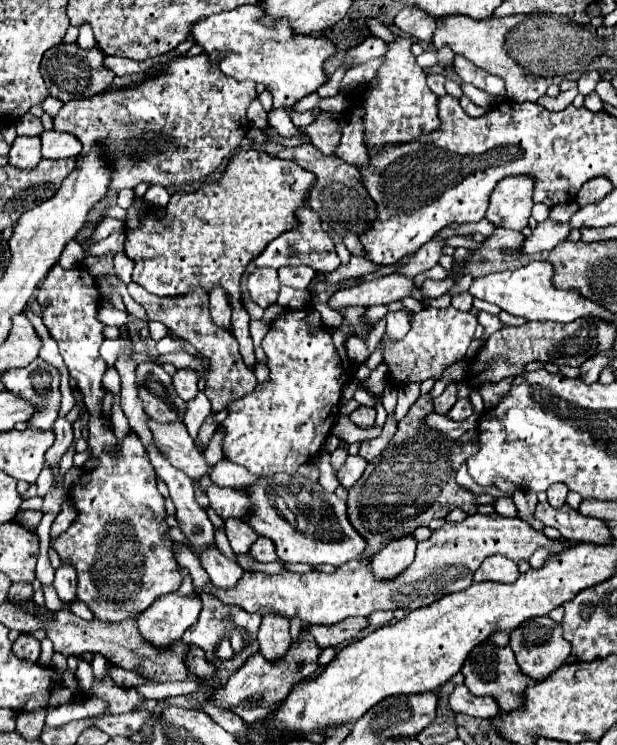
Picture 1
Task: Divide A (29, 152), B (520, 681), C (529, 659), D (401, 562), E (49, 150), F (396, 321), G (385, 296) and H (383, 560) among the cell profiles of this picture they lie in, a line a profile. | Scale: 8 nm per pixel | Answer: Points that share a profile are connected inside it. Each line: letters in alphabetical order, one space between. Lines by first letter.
A
B
C
D H
E
F
G

